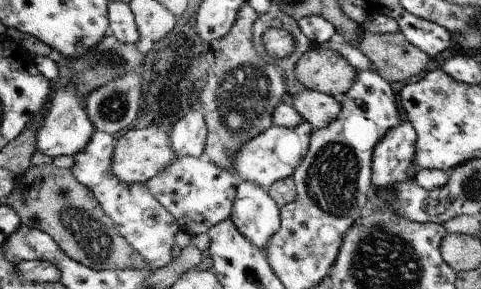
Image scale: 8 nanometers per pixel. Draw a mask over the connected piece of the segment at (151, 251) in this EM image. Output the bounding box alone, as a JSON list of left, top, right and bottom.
[70,130,181,271]

